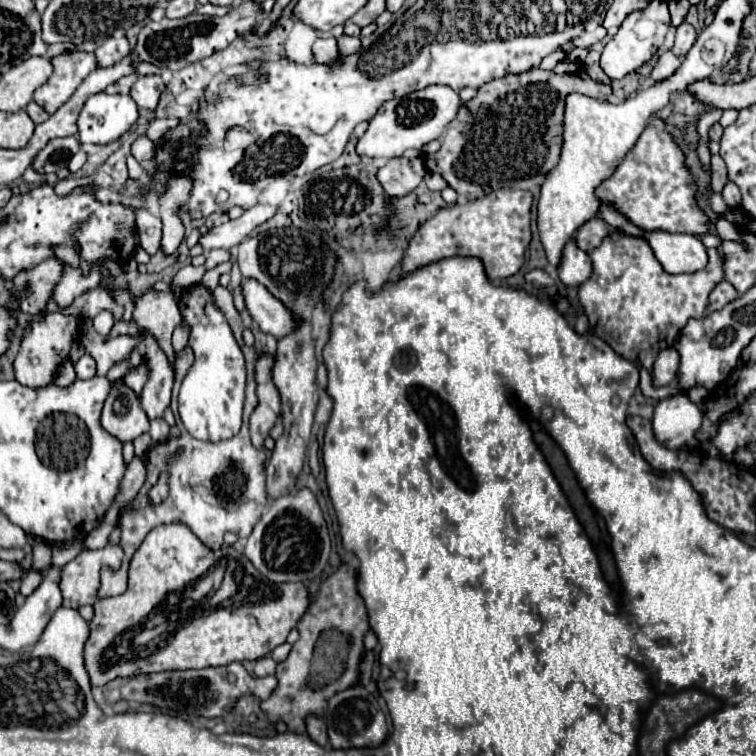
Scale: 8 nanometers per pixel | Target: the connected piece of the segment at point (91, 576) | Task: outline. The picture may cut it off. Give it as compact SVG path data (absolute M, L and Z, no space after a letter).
M106 545L98 551L82 551L74 561L62 569L60 591L64 605L78 609L82 605L94 605L100 589L100 569L110 567L116 571L122 563L122 547Z

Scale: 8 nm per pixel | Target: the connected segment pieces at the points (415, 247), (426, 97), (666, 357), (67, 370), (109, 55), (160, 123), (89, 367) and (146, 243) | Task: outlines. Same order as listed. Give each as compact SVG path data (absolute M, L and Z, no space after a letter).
M500 189L492 195L480 197L466 205L454 205L440 209L430 221L420 225L410 247L406 249L402 271L414 271L432 261L454 257L454 255L474 255L484 261L486 275L494 279L504 279L514 275L524 263L524 251L530 245L530 207L532 193L520 189Z
M430 85L406 97L386 101L370 121L370 127L358 141L356 151L358 155L390 159L402 155L404 149L422 149L426 143L438 139L444 133L446 125L456 117L458 109L460 97L454 89L446 85Z
M664 349L660 351L656 363L654 363L654 385L670 385L678 377L678 365L680 365L680 355L676 349Z
M66 361L66 365L62 365L54 383L60 385L60 387L68 387L72 383L72 363L70 361Z
M122 35L120 39L106 39L98 49L96 49L96 59L100 67L110 67L114 63L118 63L120 59L124 59L130 51L130 43L126 39L126 35Z
M172 117L172 119L156 119L152 125L150 125L150 129L148 129L148 137L154 141L154 143L158 143L158 145L168 145L168 141L166 141L166 131L168 129L172 129L172 127L178 127L182 121L180 119L176 119L176 117Z
M88 353L82 355L74 367L76 367L78 379L90 379L90 377L96 375L96 361L94 361L92 355L88 355Z
M136 209L136 229L140 235L140 245L148 255L154 255L160 249L162 239L162 221L146 209Z

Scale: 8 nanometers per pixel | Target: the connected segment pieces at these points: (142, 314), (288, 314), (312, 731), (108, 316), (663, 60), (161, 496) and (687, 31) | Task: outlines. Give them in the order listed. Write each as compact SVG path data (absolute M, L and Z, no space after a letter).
M148 289L144 295L136 299L134 305L136 305L134 323L138 327L148 329L156 337L164 353L168 355L170 363L174 363L174 349L172 349L170 337L174 327L182 321L182 315L174 297L170 293Z
M246 279L242 283L242 287L244 287L246 307L252 315L252 319L260 325L260 329L264 333L270 333L278 339L278 337L290 333L290 329L294 329L294 325L298 325L292 311L286 305L282 305L282 301L272 297L264 285L260 285L254 279Z
M310 715L308 719L306 719L306 727L308 727L308 735L310 735L310 739L312 741L316 741L318 745L322 745L324 749L328 747L328 735L326 735L326 725L318 719L318 717L314 717L314 715Z
M100 311L100 313L94 317L94 329L96 329L102 337L108 335L108 331L112 329L112 325L114 325L114 315L112 315L110 311Z
M666 51L658 59L658 63L656 63L654 71L652 71L652 81L660 81L660 79L670 77L678 69L678 65L680 65L680 59L672 51Z
M160 473L158 483L148 491L148 501L156 505L156 503L162 503L166 497L168 497L168 475Z
M682 23L678 29L676 29L676 33L674 33L674 47L672 47L672 51L678 55L678 57L684 57L688 51L690 51L690 47L694 45L694 41L696 41L696 29L690 25L690 23Z

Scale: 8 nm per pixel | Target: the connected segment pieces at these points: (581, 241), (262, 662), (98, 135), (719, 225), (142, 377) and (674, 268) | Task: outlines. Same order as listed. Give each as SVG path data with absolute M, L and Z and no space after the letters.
M600 217L596 219L590 219L586 221L586 225L582 225L578 231L576 231L576 243L582 251L590 253L592 249L596 249L604 237L608 237L612 233L612 227L602 221Z
M262 657L256 661L256 667L254 667L256 677L268 677L268 675L274 675L274 671L276 671L276 661L272 657Z
M92 95L78 119L82 143L106 145L116 141L138 121L138 107L130 95Z
M718 215L714 219L714 229L716 229L720 239L738 239L736 227L732 223L728 223L728 219L724 219L724 215Z
M142 363L138 369L132 369L126 377L119 381L121 383L126 383L126 385L128 385L137 396L140 396L146 383L146 379L148 379L148 369L146 369L146 365Z
M652 231L646 232L644 238L668 273L694 273L708 263L706 247L694 235Z

